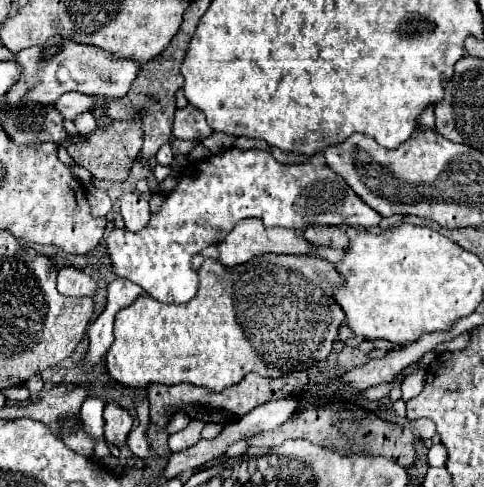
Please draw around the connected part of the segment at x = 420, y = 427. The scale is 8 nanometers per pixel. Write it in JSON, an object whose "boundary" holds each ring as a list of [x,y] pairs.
{"boundary":[[[427,418],[415,420],[413,428],[415,428],[415,432],[419,434],[421,440],[429,440],[429,438],[435,434],[435,422],[433,422],[433,420],[427,420]]]}

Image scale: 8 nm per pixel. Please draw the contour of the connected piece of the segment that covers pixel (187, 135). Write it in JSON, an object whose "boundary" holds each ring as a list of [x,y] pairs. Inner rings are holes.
{"boundary":[[[185,106],[183,110],[175,112],[175,122],[173,122],[173,136],[181,140],[203,140],[211,136],[213,130],[209,128],[205,114],[201,110],[195,110],[195,106]]]}

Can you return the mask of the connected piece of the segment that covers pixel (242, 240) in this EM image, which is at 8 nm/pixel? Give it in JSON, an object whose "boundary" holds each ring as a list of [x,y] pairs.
{"boundary":[[[253,218],[253,220],[245,220],[239,222],[225,238],[225,242],[219,244],[219,262],[225,266],[237,266],[237,264],[245,264],[255,256],[261,254],[309,254],[313,252],[313,244],[309,244],[301,234],[297,234],[295,230],[285,230],[285,228],[265,228],[261,220]]]}

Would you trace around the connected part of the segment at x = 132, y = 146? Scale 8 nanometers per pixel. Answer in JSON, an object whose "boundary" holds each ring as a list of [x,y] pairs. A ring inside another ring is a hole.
{"boundary":[[[137,118],[137,122],[117,122],[115,120],[115,122],[109,122],[107,128],[97,128],[97,132],[93,132],[87,138],[73,140],[67,146],[67,152],[79,166],[91,170],[91,174],[95,174],[93,178],[125,182],[129,176],[129,170],[133,166],[133,160],[137,158],[137,154],[141,150],[141,144],[143,144],[143,140],[141,140],[141,118]]]}

